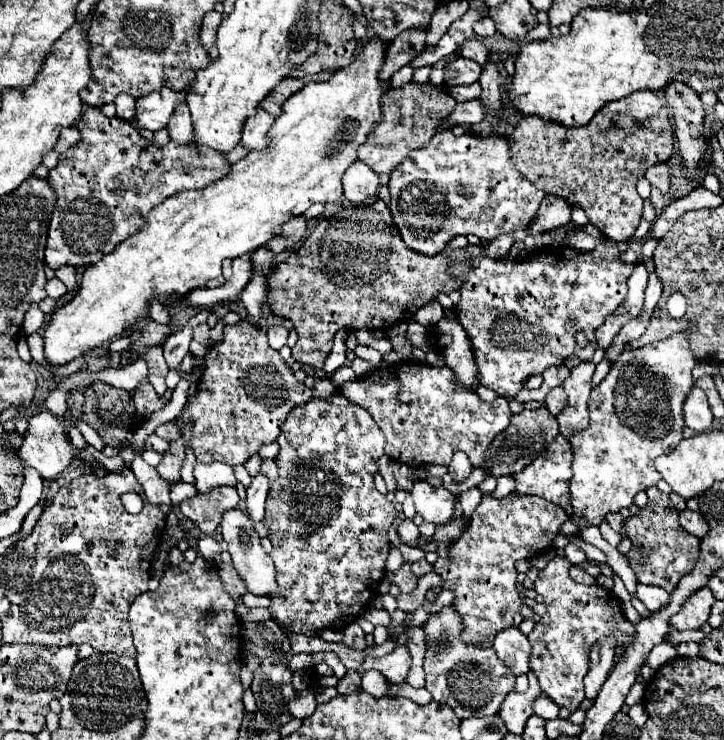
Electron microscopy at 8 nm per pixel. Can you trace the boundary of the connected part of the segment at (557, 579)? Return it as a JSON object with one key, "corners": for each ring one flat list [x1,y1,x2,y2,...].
{"corners":[[555,556,537,576,533,590,543,596,547,612,537,620,535,628,529,634,533,646,531,652,531,670,537,674,543,692,559,706,575,712,585,694,583,694,583,676,589,668,589,650,601,636,617,636,619,656,623,654,623,644,633,642,633,624,625,618,619,600,613,592,603,590,603,586,577,584,567,574,567,558]]}

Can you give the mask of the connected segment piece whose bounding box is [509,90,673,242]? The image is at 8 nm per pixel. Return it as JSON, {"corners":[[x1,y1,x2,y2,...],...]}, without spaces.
{"corners":[[651,90,633,92,627,98,605,104,587,126,565,128,555,122,545,122,541,118,521,118,515,132,509,136,509,156,513,164,529,182,545,190,549,196,565,198,569,206,579,206,585,210,589,224,597,226,611,240,631,240,637,224,641,222,643,198,637,194,637,180,643,178,645,170,653,164,667,162,673,154,673,126,671,110,661,94]]}

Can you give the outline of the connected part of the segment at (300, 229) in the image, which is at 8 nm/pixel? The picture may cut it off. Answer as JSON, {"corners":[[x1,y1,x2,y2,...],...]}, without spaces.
{"corners":[[303,216,291,218,287,222,285,228,281,228,281,234,277,234,277,238,271,238,267,244,273,250,273,254,283,254,291,248,295,248,295,244,299,244,301,240,307,238,307,220]]}

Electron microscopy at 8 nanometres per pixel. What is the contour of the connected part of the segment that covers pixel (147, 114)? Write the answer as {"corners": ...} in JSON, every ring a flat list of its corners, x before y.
{"corners":[[161,88,161,90,155,90,153,94,147,94,145,98,137,98,135,100,135,114,133,114,133,120,139,128,145,128,145,130,159,130,159,128,165,128,169,124,169,118,171,118,171,112,177,104,185,102,187,98,187,92,175,92,171,88]]}

